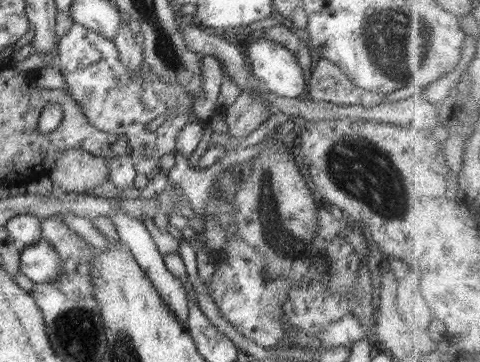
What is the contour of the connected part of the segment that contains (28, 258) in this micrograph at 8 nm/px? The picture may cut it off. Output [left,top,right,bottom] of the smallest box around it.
[20,238,63,283]

